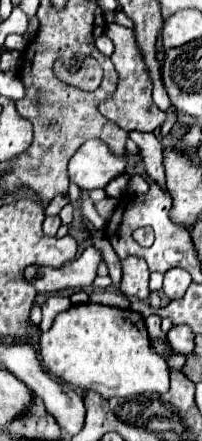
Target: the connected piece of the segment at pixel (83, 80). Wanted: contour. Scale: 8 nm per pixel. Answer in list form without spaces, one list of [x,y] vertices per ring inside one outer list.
[[[85,59],[83,65],[81,65],[81,69],[75,71],[75,73],[63,69],[63,65],[57,63],[55,65],[55,73],[57,73],[59,79],[63,79],[63,81],[79,87],[79,89],[85,89],[87,91],[87,89],[95,89],[97,87],[97,79],[95,79],[95,59]]]

